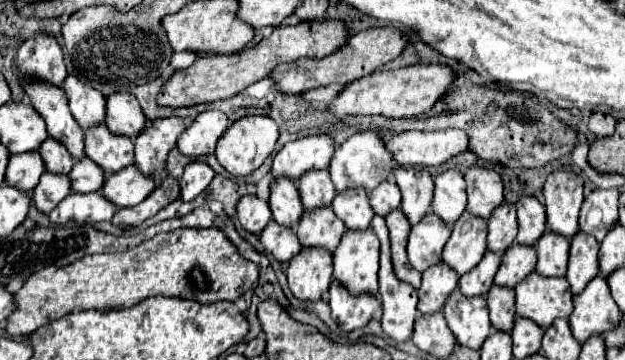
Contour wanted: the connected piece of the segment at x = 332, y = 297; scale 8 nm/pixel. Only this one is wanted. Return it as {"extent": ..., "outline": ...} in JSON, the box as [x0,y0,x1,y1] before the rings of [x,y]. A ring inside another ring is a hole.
{"extent":[328,281,380,333],"outline":[[[336,281],[330,285],[328,303],[332,307],[332,317],[346,333],[364,327],[372,319],[374,309],[380,305],[376,295],[348,295],[348,291],[344,291],[344,287]]]}

